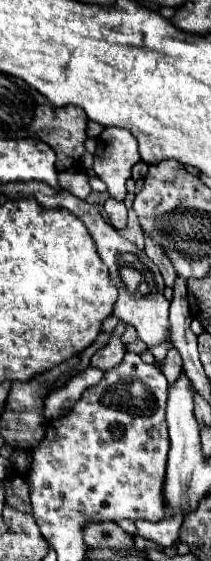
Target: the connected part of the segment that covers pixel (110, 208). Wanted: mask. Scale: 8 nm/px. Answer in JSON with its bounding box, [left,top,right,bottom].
[104,197,126,231]

